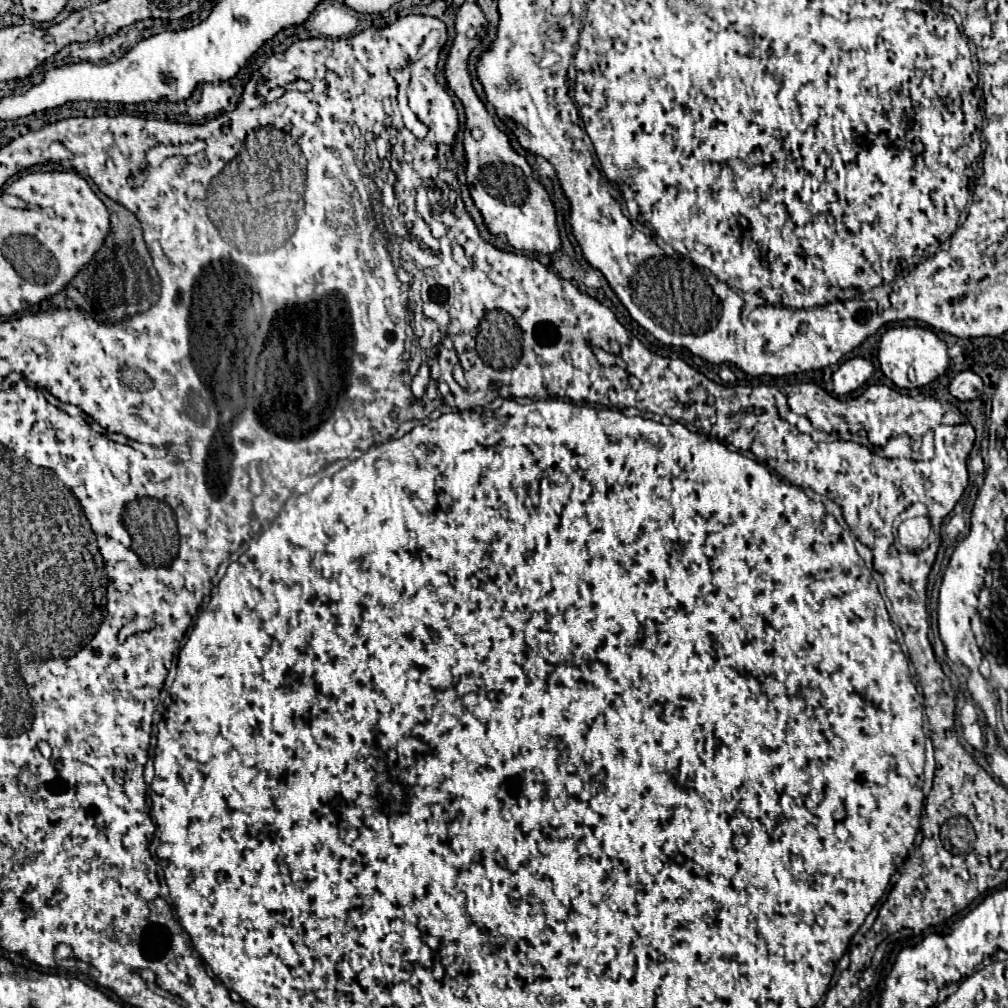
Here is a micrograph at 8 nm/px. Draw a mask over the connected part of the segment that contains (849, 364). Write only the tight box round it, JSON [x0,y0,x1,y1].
[832,358,874,396]

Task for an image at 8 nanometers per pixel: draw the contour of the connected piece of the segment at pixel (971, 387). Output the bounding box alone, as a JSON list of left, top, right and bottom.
[950,370,984,400]

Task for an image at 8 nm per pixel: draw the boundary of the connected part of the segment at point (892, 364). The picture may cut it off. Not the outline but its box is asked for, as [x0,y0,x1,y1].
[878,326,950,388]

